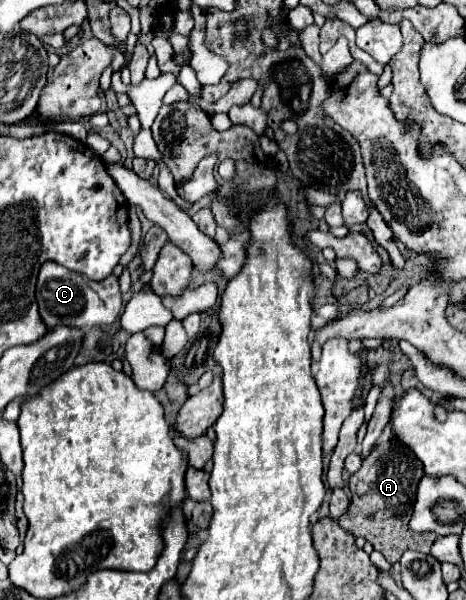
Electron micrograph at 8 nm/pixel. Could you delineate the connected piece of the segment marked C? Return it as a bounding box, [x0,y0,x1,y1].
[35,262,123,330]

